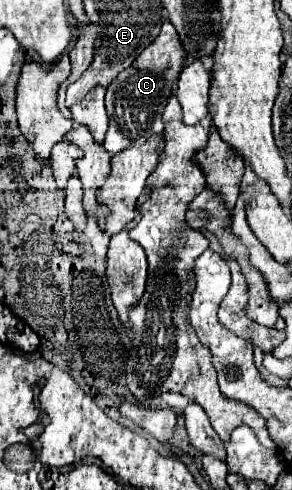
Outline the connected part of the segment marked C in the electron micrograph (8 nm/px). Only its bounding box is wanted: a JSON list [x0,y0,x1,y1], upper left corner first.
[103,20,187,154]

